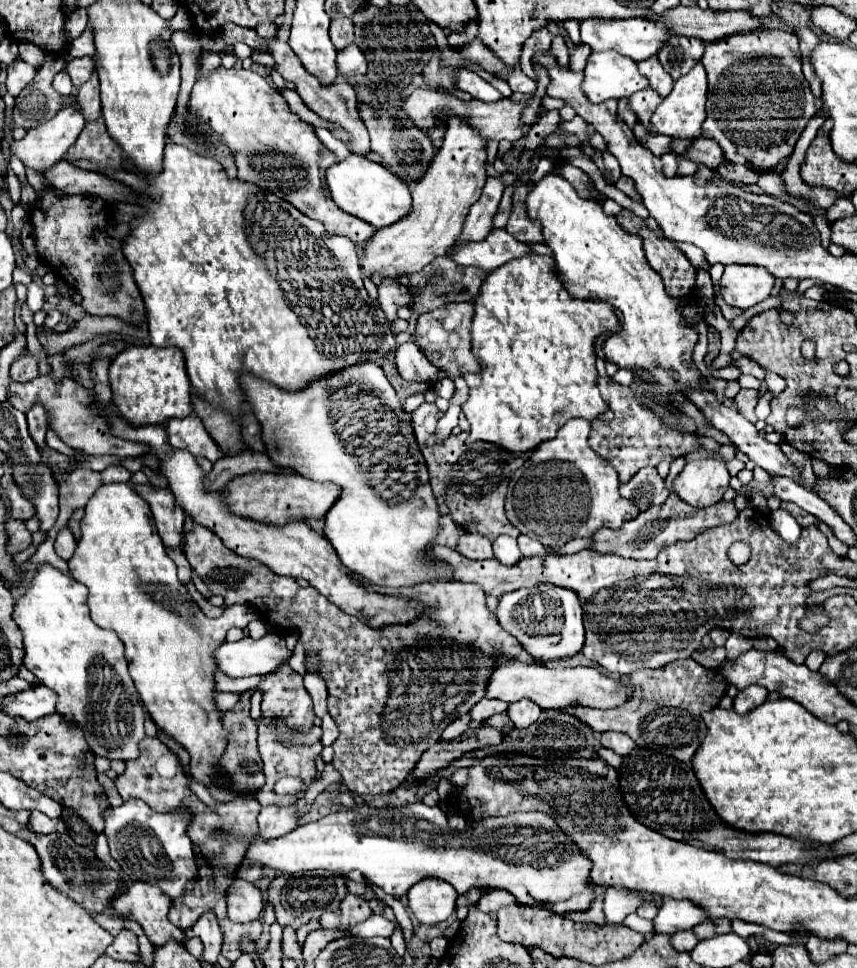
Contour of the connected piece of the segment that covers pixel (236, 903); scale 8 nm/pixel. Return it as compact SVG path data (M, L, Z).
M234 878L232 886L228 888L226 900L228 900L228 918L232 918L234 922L256 920L264 908L262 892L252 882L240 878Z

